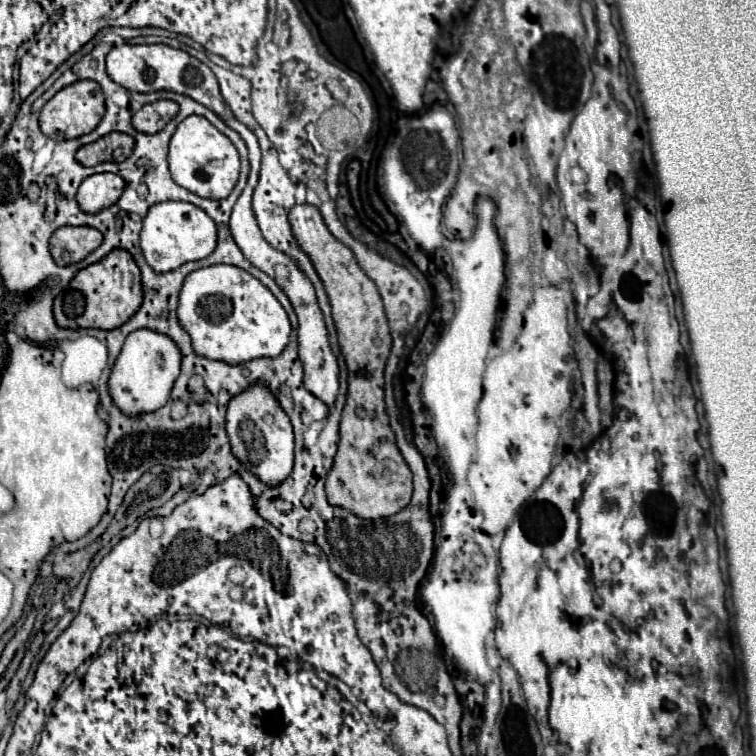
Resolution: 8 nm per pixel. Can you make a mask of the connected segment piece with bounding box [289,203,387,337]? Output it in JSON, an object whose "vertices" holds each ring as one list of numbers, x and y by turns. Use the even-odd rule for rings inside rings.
{"vertices":[[309,203,295,205,289,211,289,225,297,239,299,249,309,255,309,259,325,287,327,299,331,303,337,337,345,335,345,333,379,333,381,325,387,325,387,317,383,311,383,301,379,297,379,291,377,291,375,283,359,269,351,249,347,249,343,243,339,243,339,241,335,241,335,237,331,237,317,207,313,207]]}

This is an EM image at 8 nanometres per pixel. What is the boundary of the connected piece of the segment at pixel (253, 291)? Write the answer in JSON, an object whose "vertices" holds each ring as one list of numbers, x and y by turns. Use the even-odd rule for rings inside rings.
{"vertices":[[211,265,207,269,197,269,185,277,185,283,179,293,177,305,177,319,179,325,189,333,193,351,205,359,223,361,227,365,243,365,253,359,269,357,275,359,281,355,285,345,289,343,291,323,281,307,281,303,273,297,273,293,257,281,251,273,235,267,235,265]]}

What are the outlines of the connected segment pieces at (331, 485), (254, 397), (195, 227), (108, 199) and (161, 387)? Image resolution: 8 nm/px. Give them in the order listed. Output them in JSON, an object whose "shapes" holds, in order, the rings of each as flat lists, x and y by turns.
{"shapes":[[[351,373,349,377,353,379,349,379,347,403,341,415,339,451,335,455,335,465,325,481,327,501,329,505,343,507,361,519,387,519,399,513,411,501,411,469,401,457,389,427,383,401,383,379,367,379,361,373]],[[253,385,247,393,233,397,227,407,227,435,233,455,241,467,253,473,267,487,281,485,293,471,293,429,287,415,263,385]],[[163,201,159,205,153,205,147,217,143,219,139,247,143,251,147,265,155,273,167,273,181,267,187,261,205,259,215,251,215,245,217,245,215,223,211,221,211,217,207,217,207,213,203,213,203,209,191,203]],[[97,173,87,177,77,193,77,203,85,213,99,213,119,201,125,181,113,173]],[[139,329,131,333,125,339,119,357,115,359,107,381,113,405,127,417,139,417,143,413,153,413,161,409,169,399,175,379,179,377,179,365,179,347,169,337,163,337,161,333,151,333,149,329]]]}

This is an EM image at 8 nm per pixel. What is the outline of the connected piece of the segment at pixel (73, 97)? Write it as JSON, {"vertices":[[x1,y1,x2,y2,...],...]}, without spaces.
{"vertices":[[83,79,83,81,75,81,67,87,63,87,53,99,49,99,45,103,45,107,41,109,41,115,39,115,39,127,47,137,51,137,55,141,75,139,75,137,91,133,99,125,103,115,105,115,105,97,103,97,101,87,95,81]]}

